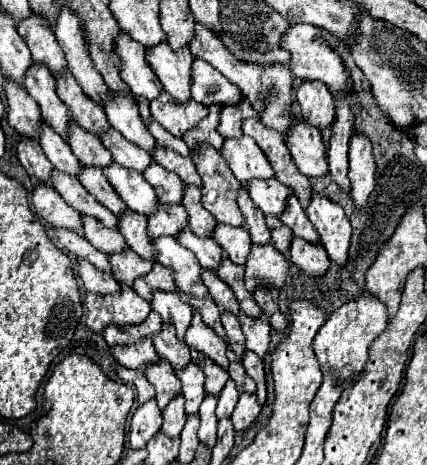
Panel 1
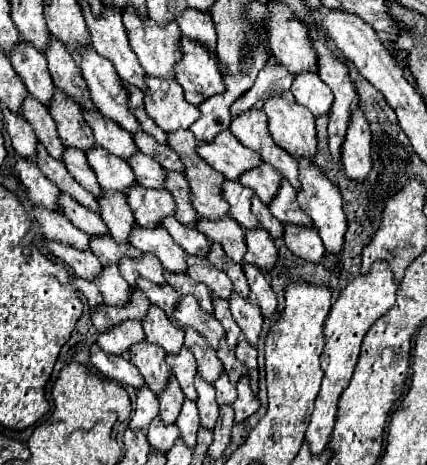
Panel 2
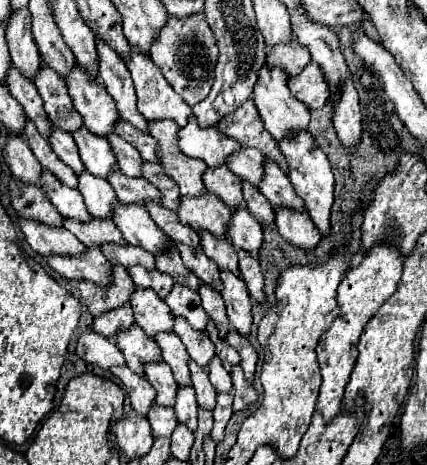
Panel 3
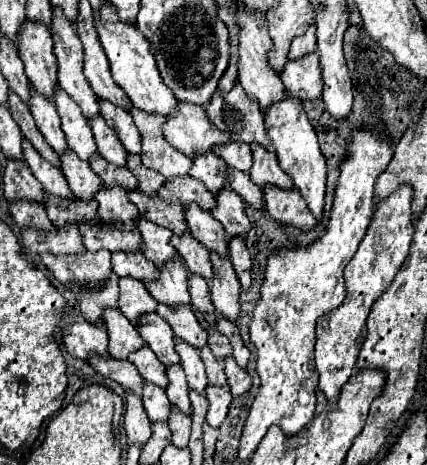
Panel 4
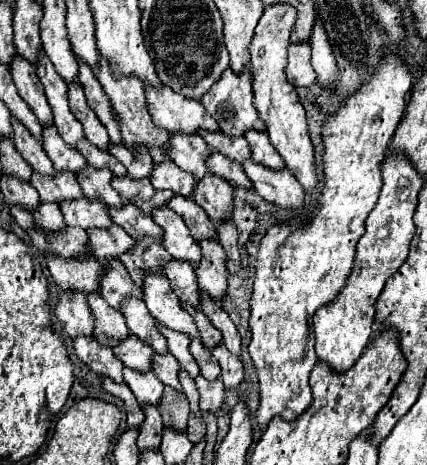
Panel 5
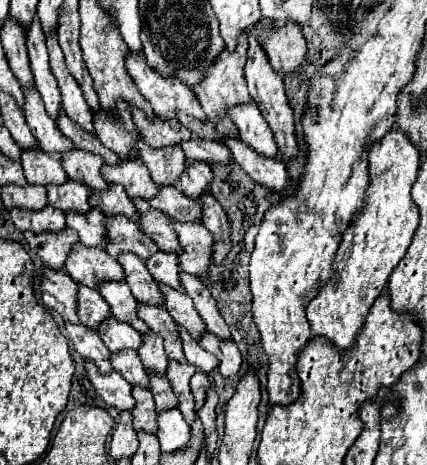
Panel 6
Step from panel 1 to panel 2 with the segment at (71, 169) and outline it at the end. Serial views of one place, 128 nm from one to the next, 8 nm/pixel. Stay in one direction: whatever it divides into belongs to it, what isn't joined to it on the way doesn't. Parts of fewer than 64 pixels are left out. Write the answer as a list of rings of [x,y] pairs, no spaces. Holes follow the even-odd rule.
[[[26,96],[24,102],[24,118],[30,122],[30,126],[34,128],[38,140],[44,144],[44,148],[48,150],[48,154],[56,160],[64,160],[64,144],[58,138],[56,132],[56,122],[50,116],[48,108],[44,108],[44,104],[40,104],[38,100],[34,100],[32,96]]]

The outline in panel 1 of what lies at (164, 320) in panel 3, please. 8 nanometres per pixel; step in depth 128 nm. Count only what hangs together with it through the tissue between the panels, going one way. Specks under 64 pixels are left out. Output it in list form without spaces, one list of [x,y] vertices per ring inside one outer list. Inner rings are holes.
[[[164,322],[164,332],[160,332],[160,336],[154,336],[154,348],[160,358],[172,364],[174,370],[182,370],[190,362],[190,348],[182,340],[178,340],[174,326],[168,322]]]

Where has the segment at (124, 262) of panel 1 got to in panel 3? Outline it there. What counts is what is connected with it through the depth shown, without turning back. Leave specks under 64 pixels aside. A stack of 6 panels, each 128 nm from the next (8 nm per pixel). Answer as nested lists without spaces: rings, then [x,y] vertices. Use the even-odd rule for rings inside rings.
[[[64,220],[64,228],[68,228],[82,244],[86,246],[102,246],[102,244],[122,244],[128,242],[122,238],[120,230],[112,220],[92,220],[90,224],[80,224],[76,220]]]

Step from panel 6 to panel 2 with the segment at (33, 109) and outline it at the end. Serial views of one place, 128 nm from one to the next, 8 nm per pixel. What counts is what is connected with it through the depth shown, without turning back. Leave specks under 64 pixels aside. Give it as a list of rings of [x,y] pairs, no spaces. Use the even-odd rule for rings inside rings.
[[[104,192],[100,202],[100,216],[108,224],[112,238],[118,244],[128,244],[130,242],[130,232],[136,226],[136,218],[132,208],[128,206],[124,196],[116,196],[114,192]]]

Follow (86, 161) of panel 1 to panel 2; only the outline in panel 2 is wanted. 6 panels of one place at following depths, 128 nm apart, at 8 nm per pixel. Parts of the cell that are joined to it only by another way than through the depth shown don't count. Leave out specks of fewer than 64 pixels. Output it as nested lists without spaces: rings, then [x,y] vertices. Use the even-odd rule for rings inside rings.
[[[56,90],[54,100],[50,104],[50,114],[58,124],[58,136],[64,146],[74,146],[82,152],[88,152],[96,146],[96,140],[92,136],[92,128],[84,120],[80,106],[76,102],[68,100],[58,90]]]

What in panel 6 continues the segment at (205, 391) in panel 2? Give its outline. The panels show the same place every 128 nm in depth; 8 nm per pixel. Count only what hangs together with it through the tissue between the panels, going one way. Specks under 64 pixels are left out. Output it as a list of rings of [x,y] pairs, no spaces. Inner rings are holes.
[[[138,304],[138,316],[156,332],[164,338],[164,348],[166,354],[178,362],[186,362],[186,356],[182,352],[182,340],[178,332],[178,324],[168,316],[166,308],[156,308],[156,306],[146,306]]]

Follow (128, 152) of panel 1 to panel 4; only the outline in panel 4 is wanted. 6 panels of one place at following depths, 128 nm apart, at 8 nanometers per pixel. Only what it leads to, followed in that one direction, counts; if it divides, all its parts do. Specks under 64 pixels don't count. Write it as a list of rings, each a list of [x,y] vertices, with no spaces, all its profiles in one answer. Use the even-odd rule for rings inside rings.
[[[54,16],[52,22],[52,38],[58,60],[58,80],[60,88],[80,104],[84,118],[90,122],[100,116],[100,96],[92,92],[88,80],[84,80],[84,48],[72,24],[64,20],[64,16]]]

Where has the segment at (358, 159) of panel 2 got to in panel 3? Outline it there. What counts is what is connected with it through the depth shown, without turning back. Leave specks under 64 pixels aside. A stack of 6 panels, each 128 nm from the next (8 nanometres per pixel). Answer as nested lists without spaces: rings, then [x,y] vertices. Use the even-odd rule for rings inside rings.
[[[346,80],[342,84],[342,94],[332,114],[334,114],[332,120],[334,120],[334,128],[338,132],[340,142],[346,148],[354,148],[362,136],[362,112],[358,104],[358,92],[352,80]]]

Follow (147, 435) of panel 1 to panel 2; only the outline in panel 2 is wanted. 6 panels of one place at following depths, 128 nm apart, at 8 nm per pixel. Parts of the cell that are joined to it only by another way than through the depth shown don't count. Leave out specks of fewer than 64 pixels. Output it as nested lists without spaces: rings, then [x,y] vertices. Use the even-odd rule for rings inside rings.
[[[146,386],[138,390],[138,398],[136,398],[136,408],[134,414],[130,418],[130,430],[138,432],[150,426],[150,422],[160,416],[160,406],[158,406],[158,398],[152,390],[148,390]]]

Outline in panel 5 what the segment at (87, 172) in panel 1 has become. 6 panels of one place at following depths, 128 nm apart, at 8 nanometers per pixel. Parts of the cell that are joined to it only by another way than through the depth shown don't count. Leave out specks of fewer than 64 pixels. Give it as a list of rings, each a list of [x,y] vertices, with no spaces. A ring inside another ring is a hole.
[[[16,56],[16,64],[12,64],[10,72],[14,76],[14,84],[18,88],[18,94],[32,108],[38,122],[44,128],[54,126],[52,108],[50,108],[50,104],[48,104],[48,100],[44,96],[44,86],[40,84],[40,80],[36,76],[36,68],[32,64],[28,64],[28,60]]]

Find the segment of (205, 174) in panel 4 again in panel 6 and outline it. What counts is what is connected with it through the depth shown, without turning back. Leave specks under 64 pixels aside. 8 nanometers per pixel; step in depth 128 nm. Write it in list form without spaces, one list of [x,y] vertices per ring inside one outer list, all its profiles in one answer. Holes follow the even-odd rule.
[[[130,108],[134,122],[142,134],[142,140],[150,144],[152,148],[166,148],[166,146],[180,146],[184,140],[192,140],[192,132],[184,128],[178,120],[148,120],[144,112],[136,112],[136,108]]]

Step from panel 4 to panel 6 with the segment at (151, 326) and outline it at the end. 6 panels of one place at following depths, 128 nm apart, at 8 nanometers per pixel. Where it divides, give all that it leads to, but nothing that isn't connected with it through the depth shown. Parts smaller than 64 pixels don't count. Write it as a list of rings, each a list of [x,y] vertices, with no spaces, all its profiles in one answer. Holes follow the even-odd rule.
[[[126,282],[100,284],[100,294],[110,304],[112,316],[116,320],[130,324],[140,334],[150,334],[150,328],[144,324],[144,320],[138,318],[138,302],[132,296],[132,292],[130,292],[130,288],[128,288]]]

